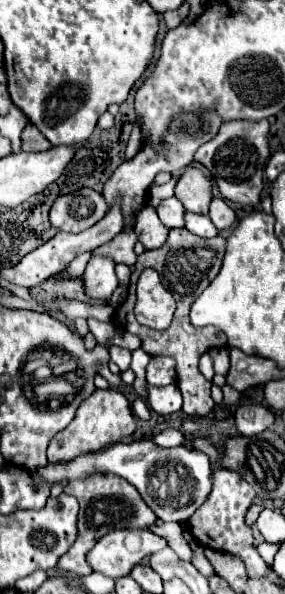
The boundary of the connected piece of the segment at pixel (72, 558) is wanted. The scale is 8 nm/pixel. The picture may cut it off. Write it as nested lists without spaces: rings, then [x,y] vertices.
[[[94,473],[88,475],[86,479],[70,481],[64,487],[64,493],[74,495],[80,503],[80,513],[78,513],[78,537],[68,549],[66,555],[60,557],[58,569],[62,571],[72,571],[76,575],[90,575],[92,567],[86,561],[86,553],[96,545],[96,541],[112,531],[114,527],[134,527],[134,529],[146,529],[148,523],[152,523],[156,517],[152,509],[140,499],[140,493],[136,487],[132,487],[126,479],[116,477],[112,473]]]

